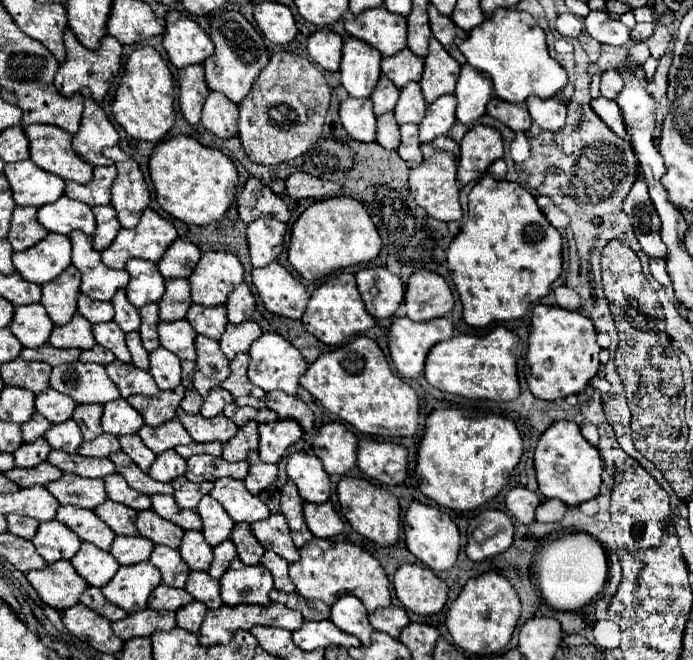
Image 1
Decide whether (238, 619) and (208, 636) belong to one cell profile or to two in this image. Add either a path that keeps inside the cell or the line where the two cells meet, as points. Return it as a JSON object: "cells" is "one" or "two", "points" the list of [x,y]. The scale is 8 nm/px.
{"cells":"one","points":[[222,622]]}

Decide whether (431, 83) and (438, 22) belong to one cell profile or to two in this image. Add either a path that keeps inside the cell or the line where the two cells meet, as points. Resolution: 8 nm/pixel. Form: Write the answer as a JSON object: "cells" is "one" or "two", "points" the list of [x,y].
{"cells":"two","points":[[432,36],[438,39],[438,41],[444,46],[444,49],[446,49],[446,51],[461,65]]}

